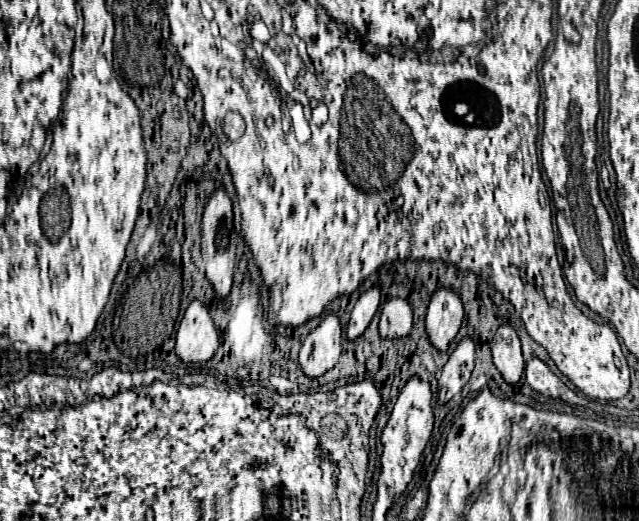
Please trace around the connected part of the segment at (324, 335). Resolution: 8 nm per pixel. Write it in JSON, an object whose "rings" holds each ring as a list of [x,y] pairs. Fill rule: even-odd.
{"rings":[[[327,314],[323,322],[303,340],[299,350],[299,366],[309,378],[317,378],[331,370],[341,356],[341,324],[335,314]]]}

